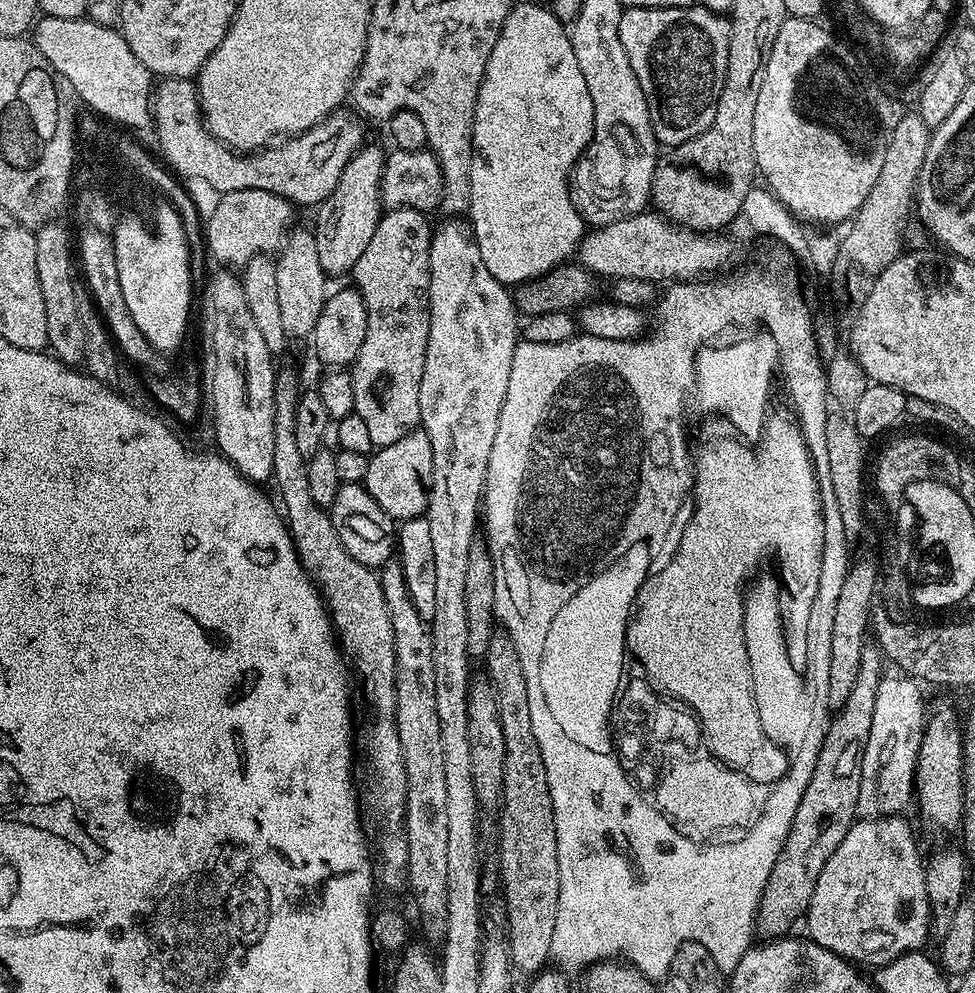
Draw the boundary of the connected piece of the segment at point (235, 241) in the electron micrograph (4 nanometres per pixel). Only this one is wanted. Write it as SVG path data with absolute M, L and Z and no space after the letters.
M234 190L223 193L217 200L220 201L216 209L206 216L208 248L220 263L217 265L242 270L255 256L275 253L293 227L292 201L270 190Z

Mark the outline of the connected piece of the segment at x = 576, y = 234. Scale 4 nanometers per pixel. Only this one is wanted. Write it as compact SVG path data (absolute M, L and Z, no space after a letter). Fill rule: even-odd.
M513 3L510 14L506 18L506 22L502 26L502 30L498 34L498 42L494 42L494 50L490 50L490 58L486 62L486 70L484 77L480 83L478 90L478 98L474 106L474 126L472 127L472 169L470 170L470 206L466 213L467 219L472 219L470 223L470 235L475 240L478 250L482 254L482 262L486 262L486 270L490 270L490 274L494 274L494 278L498 278L498 282L502 282L506 286L519 286L527 284L538 279L539 276L545 276L554 268L560 267L561 264L571 261L577 255L580 242L584 239L586 231L586 221L580 215L580 211L572 205L572 197L570 195L570 177L573 168L576 167L576 161L584 155L584 151L588 149L588 144L592 140L592 131L594 130L594 102L590 102L590 90L586 90L586 78L582 78L582 70L578 67L578 58L574 54L574 46L572 45L571 35L566 31L565 25L552 13L551 7L540 4L520 4Z

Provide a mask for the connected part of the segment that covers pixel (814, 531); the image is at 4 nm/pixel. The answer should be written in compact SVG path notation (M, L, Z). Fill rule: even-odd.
M776 416L772 420L772 428L768 428L768 440L764 440L764 448L760 448L760 456L752 456L752 452L744 452L744 448L736 448L736 444L716 444L716 448L708 448L704 456L700 456L700 512L696 512L696 520L692 520L692 528L688 528L688 536L684 536L684 544L680 544L680 556L667 558L660 569L658 567L648 575L648 588L640 588L636 596L634 611L627 635L630 637L630 652L640 659L640 668L649 685L661 693L667 694L671 699L681 703L689 712L696 715L703 736L703 746L712 753L716 759L723 761L728 767L756 783L770 783L780 780L788 769L789 753L784 751L777 743L765 738L761 730L761 713L754 706L750 695L751 670L748 665L747 655L743 650L740 628L740 604L742 603L742 582L750 576L770 555L778 558L780 566L786 570L786 578L793 589L794 598L787 606L788 629L790 629L791 647L794 649L795 662L800 664L802 654L805 652L805 624L807 622L806 610L809 609L810 594L816 588L816 579L822 568L822 546L824 545L824 527L822 526L822 512L816 512L816 484L812 484L812 468L808 468L808 456L804 456L804 444L800 444L800 432L788 424L788 416Z

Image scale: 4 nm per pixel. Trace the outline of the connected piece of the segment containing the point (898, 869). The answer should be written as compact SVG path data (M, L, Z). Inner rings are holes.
M897 814L857 819L846 838L842 838L842 846L838 846L838 850L830 854L830 862L822 866L818 886L814 886L814 898L810 898L806 913L807 939L857 966L872 964L873 969L880 968L902 954L923 949L924 939L930 936L932 911L926 894L926 864L923 859L920 861L916 836L904 818Z

